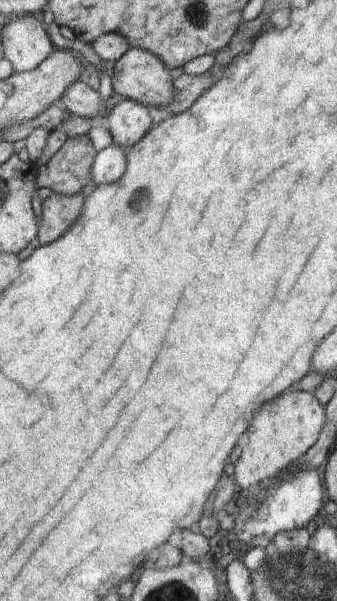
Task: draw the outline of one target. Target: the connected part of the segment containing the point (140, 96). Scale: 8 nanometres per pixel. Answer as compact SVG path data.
M130 46L129 50L119 60L115 61L113 68L113 75L110 77L112 78L114 92L125 96L127 99L133 99L147 106L164 108L175 96L174 80L169 68L158 55L154 55L147 49Z

